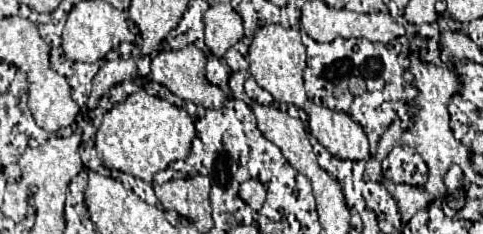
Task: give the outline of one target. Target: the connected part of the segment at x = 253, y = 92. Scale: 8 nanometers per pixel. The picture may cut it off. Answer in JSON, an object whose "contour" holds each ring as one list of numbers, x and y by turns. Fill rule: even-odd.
{"contour":[[250,73,245,77,244,87,246,94,253,103,266,106,271,106,274,103,272,95,265,89,262,89]]}

